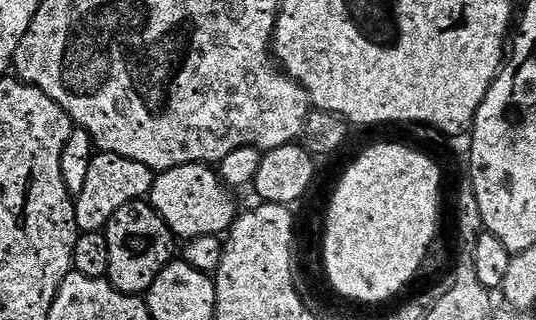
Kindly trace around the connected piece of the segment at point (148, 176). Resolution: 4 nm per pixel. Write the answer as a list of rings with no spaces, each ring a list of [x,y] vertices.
[[[110,152],[98,153],[89,161],[88,170],[83,174],[81,194],[76,199],[77,213],[81,216],[81,222],[88,235],[106,231],[113,221],[113,214],[122,206],[133,200],[148,197],[153,182],[156,178],[154,169],[143,166],[127,157],[119,157]]]

